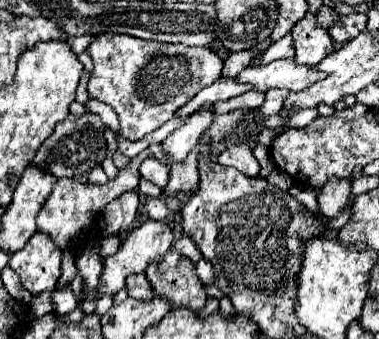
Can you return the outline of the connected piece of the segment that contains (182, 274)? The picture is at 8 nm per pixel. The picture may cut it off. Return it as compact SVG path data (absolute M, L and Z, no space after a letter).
M169 250L161 264L151 264L145 276L153 282L153 296L167 298L175 308L185 306L199 312L207 302L205 288L195 276L195 266L175 250Z

